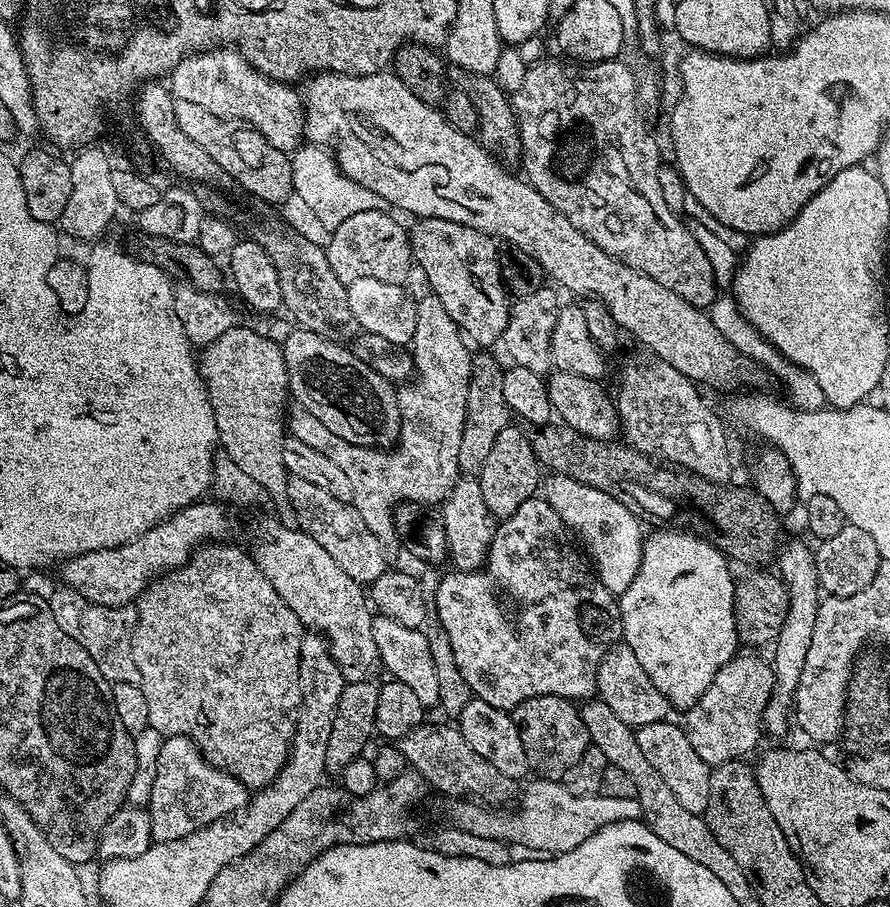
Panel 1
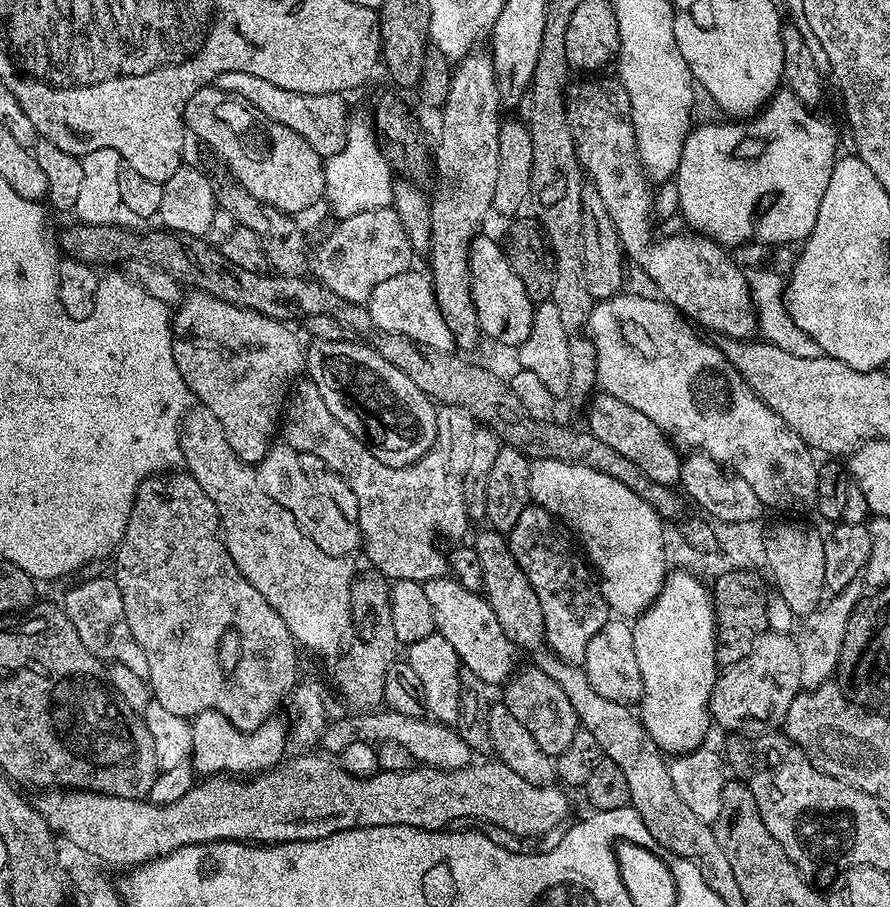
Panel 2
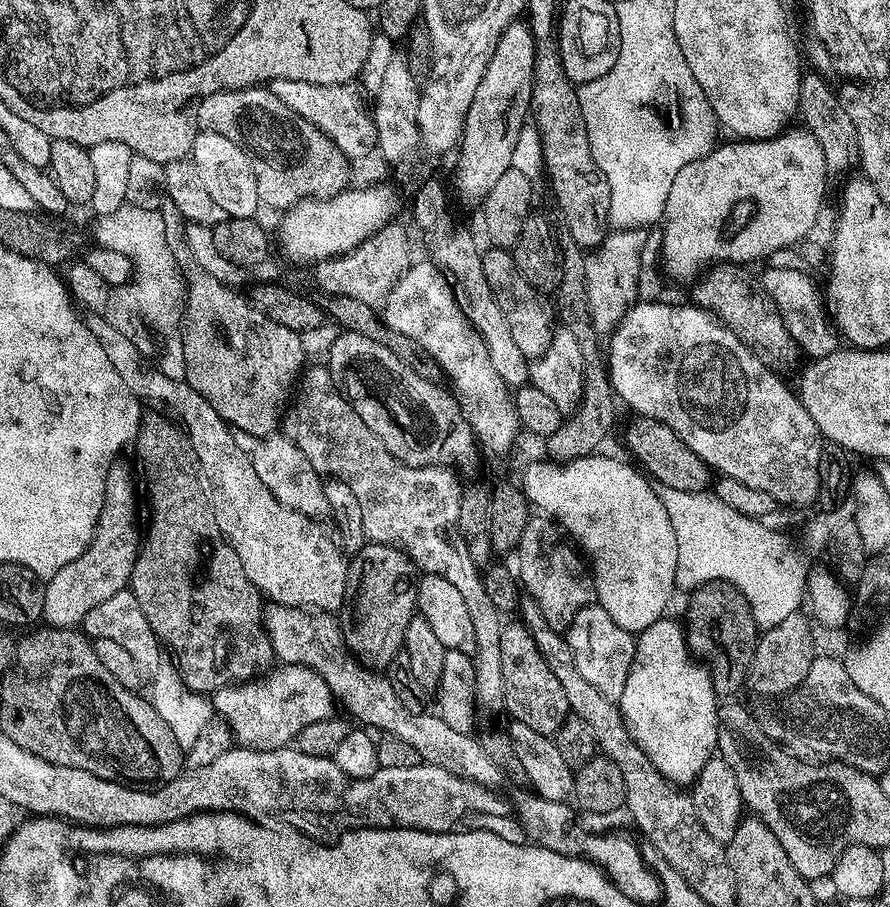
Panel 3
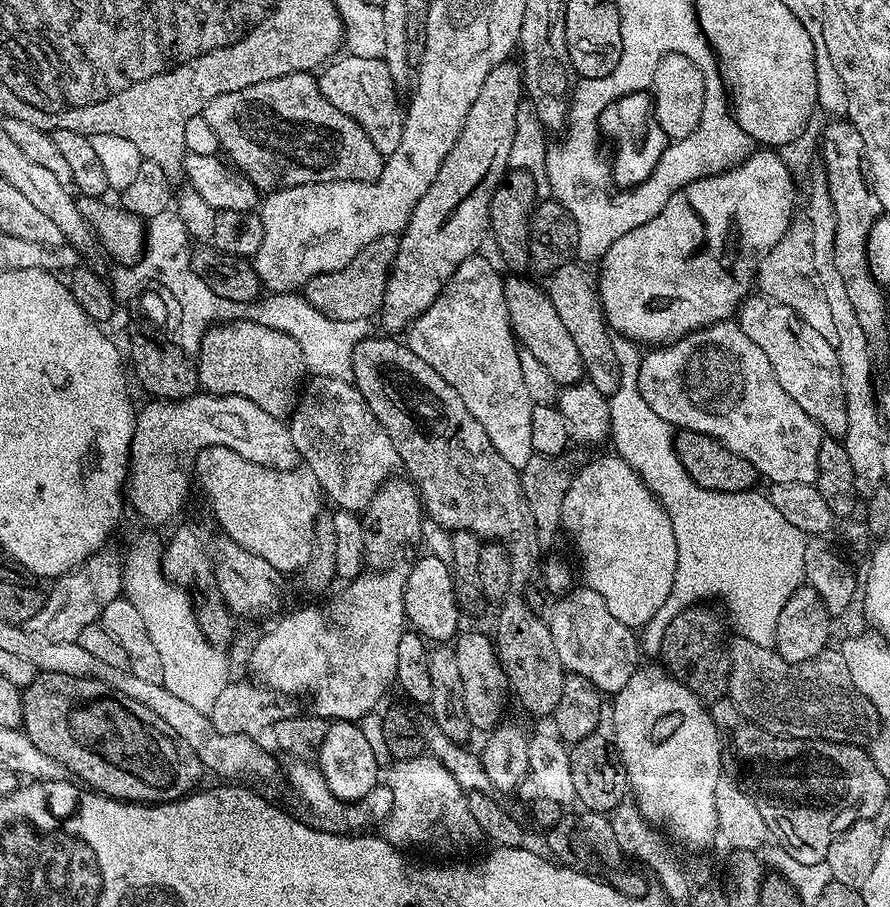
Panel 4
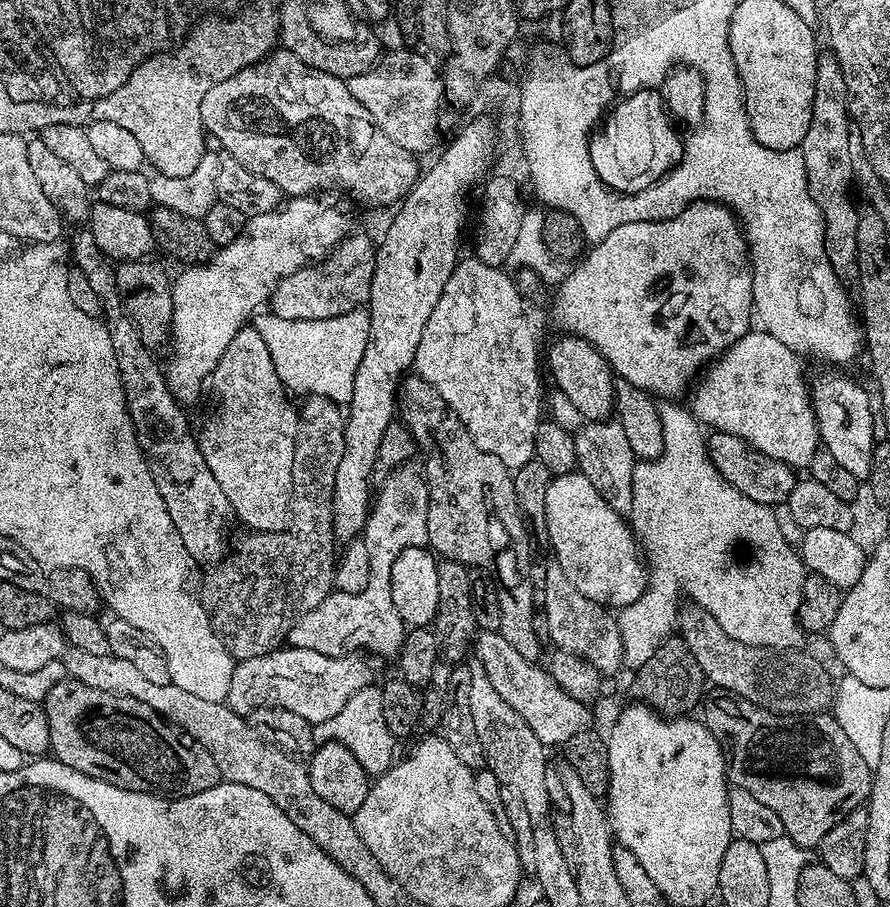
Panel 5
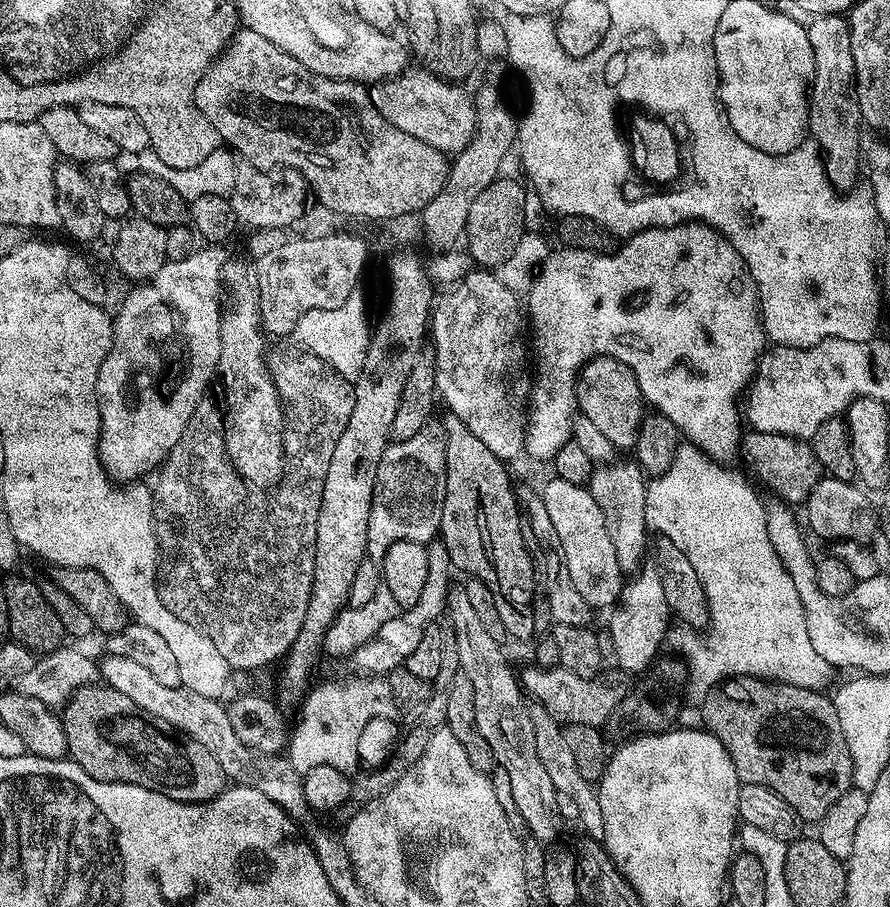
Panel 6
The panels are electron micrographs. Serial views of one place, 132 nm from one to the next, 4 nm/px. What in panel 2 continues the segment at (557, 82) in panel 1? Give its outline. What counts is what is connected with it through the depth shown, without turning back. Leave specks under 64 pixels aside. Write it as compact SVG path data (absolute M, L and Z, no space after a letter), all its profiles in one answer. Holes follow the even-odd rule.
M584 78L584 81L575 88L575 86L569 87L566 92L566 103L568 105L568 125L572 127L572 140L576 144L576 158L580 162L581 169L586 170L586 176L592 179L591 187L602 198L602 202L606 206L606 210L610 214L610 218L614 222L616 227L616 234L620 239L620 247L624 249L625 257L629 261L632 260L649 276L650 279L656 283L655 291L659 293L663 299L667 300L669 304L679 309L684 313L685 317L688 317L691 321L697 320L700 324L705 324L708 328L717 328L722 335L728 336L729 341L742 340L745 342L753 339L752 335L757 335L758 332L758 313L755 304L752 303L752 291L748 289L748 277L745 269L740 269L730 257L727 256L725 249L721 245L717 244L714 240L709 240L708 237L699 234L687 234L688 236L668 236L665 240L660 240L655 244L652 241L652 220L654 221L654 188L650 183L650 177L647 172L644 171L642 165L640 165L640 155L636 149L636 131L632 125L632 111L630 110L630 98L626 94L626 90L621 86L619 79L612 78L612 80L596 80L600 78Z

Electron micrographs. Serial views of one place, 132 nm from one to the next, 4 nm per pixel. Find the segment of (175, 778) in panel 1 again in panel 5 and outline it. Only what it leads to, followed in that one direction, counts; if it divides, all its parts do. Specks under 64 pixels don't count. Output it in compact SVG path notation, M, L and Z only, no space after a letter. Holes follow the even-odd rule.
M415 463L403 464L401 468L383 477L374 503L368 513L368 521L364 524L362 539L370 550L370 582L366 582L366 590L358 594L346 594L333 591L310 614L306 614L288 631L286 640L291 647L316 650L318 654L342 656L348 653L359 653L364 648L377 652L380 656L395 657L399 653L400 645L404 643L406 625L394 610L394 597L390 595L390 573L394 570L394 558L402 554L407 548L423 548L428 544L428 511L430 510L430 494L428 493L427 479Z

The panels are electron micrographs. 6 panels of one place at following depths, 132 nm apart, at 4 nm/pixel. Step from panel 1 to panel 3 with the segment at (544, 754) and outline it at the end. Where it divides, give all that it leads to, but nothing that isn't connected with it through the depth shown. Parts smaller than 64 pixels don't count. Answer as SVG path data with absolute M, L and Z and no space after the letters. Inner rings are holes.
M522 622L504 624L504 629L500 635L502 642L502 682L504 683L504 712L512 720L522 722L522 726L530 726L530 730L538 730L538 734L555 737L556 731L562 726L564 719L570 715L568 699L566 694L562 694L562 685L558 683L558 678L554 678L554 670L546 664L540 651L538 642L530 634L530 630Z

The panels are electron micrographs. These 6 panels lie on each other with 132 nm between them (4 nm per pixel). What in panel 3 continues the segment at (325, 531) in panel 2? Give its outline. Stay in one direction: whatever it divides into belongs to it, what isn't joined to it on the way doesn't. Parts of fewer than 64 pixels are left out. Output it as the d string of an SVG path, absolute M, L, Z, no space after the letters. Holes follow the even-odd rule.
M234 431L234 442L238 442L246 458L250 458L254 466L254 474L262 478L266 490L270 490L270 494L274 494L274 498L278 498L282 506L290 510L298 510L298 514L306 514L313 518L324 518L329 515L325 481L321 473L316 472L314 466L310 466L310 458L306 458L306 454L298 450L293 440L289 440L283 434L255 436Z

